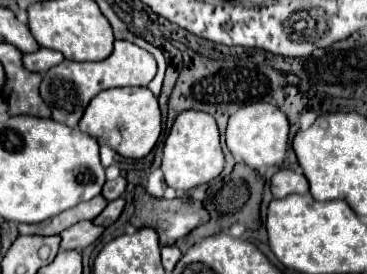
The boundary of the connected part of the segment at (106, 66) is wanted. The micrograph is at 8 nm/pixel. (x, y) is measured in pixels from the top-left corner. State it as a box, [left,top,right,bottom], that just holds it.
[41,41,157,127]

